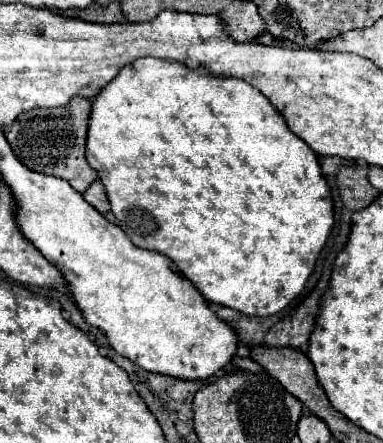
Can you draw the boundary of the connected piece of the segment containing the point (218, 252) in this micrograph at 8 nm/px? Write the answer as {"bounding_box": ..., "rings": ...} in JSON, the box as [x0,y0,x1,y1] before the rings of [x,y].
{"bounding_box":[86,58,334,316],"rings":[[[138,58],[136,62],[126,64],[120,74],[92,100],[86,160],[92,168],[96,168],[98,178],[106,188],[118,226],[130,236],[136,246],[168,256],[206,300],[234,308],[248,316],[276,314],[302,292],[306,280],[314,270],[314,262],[334,226],[330,188],[322,178],[316,154],[304,140],[296,138],[296,134],[288,130],[284,118],[276,112],[268,98],[264,98],[254,86],[240,82],[238,78],[212,78],[212,74],[204,74],[204,70],[188,70],[184,62]]]}

